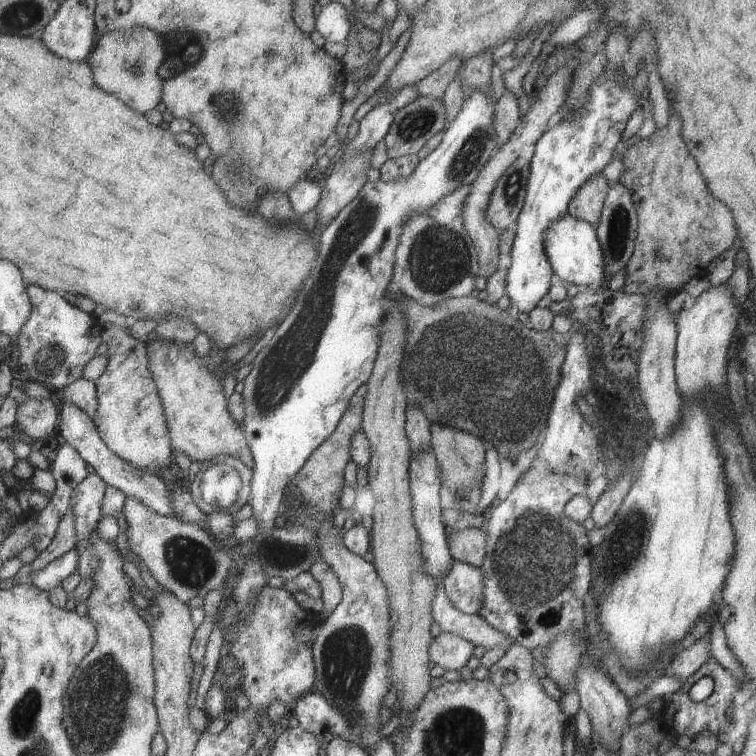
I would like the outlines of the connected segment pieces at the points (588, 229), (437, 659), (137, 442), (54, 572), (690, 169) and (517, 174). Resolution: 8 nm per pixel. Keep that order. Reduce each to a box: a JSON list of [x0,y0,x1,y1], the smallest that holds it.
[[543,214,607,286],[429,633,474,671],[93,324,175,475],[27,548,79,593],[621,106,736,295],[486,145,534,232]]

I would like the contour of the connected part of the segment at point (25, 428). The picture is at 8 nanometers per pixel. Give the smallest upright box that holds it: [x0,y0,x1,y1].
[17,397,60,441]

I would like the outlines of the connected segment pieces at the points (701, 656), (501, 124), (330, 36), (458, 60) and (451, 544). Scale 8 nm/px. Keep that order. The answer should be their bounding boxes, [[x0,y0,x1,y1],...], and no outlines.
[[670,636,711,682],[494,89,521,152],[315,1,355,43],[414,55,465,99],[447,527,486,568]]

